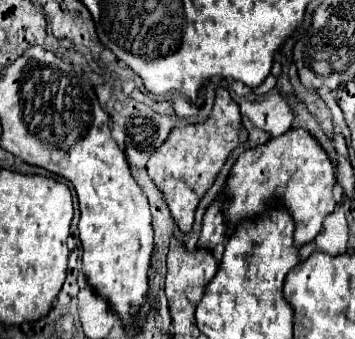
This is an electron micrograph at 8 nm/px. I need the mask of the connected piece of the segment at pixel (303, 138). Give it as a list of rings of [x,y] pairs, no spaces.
[[[290,128],[284,132],[284,136],[276,136],[276,140],[270,138],[266,144],[240,154],[226,184],[228,200],[224,204],[224,214],[228,226],[236,226],[246,216],[252,218],[264,212],[268,200],[286,204],[296,222],[294,242],[296,246],[302,246],[316,238],[316,234],[322,230],[324,218],[334,210],[334,184],[334,166],[320,142],[304,128]]]

